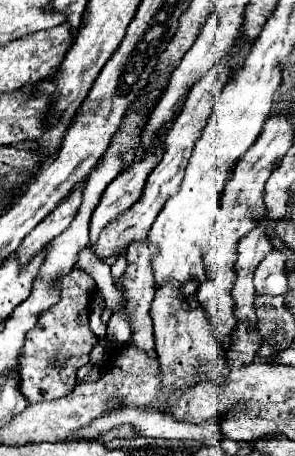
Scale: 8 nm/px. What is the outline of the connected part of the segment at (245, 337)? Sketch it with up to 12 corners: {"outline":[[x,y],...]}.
{"outline":[[239,322],[235,344],[229,348],[229,360],[251,364],[259,340],[257,328],[249,332]]}

